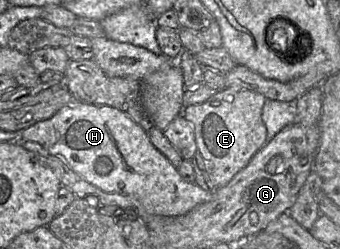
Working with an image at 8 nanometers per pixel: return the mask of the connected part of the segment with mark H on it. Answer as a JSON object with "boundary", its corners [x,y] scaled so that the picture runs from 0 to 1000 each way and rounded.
{"boundary":[[[244,410],[203,418],[182,430],[147,478],[68,522],[56,562],[118,578],[150,622],[188,643],[259,735],[312,775],[347,775],[397,795],[444,863],[500,871],[544,863],[576,827],[612,811],[629,775],[597,763],[579,739],[547,731],[524,679],[444,574],[432,526],[374,458],[318,422]]]}

